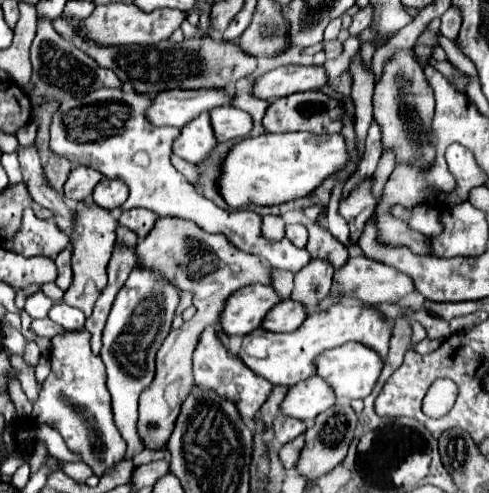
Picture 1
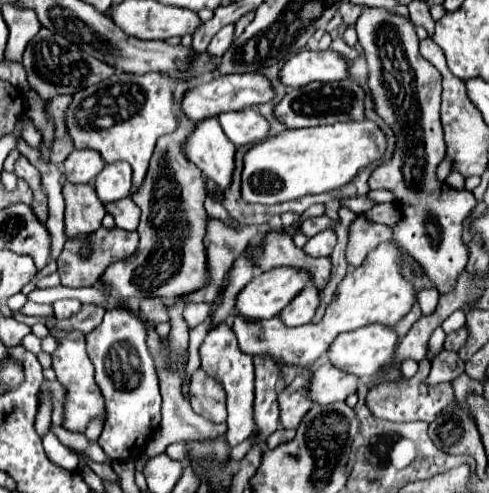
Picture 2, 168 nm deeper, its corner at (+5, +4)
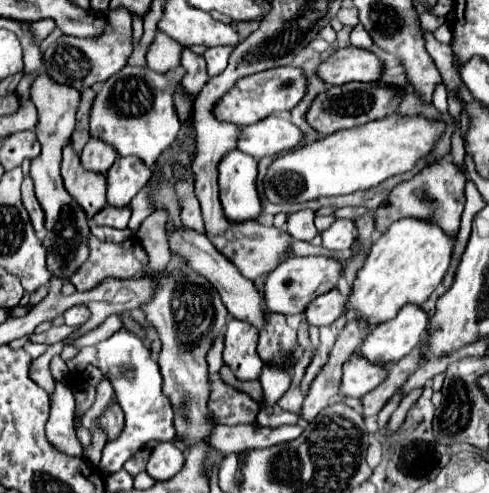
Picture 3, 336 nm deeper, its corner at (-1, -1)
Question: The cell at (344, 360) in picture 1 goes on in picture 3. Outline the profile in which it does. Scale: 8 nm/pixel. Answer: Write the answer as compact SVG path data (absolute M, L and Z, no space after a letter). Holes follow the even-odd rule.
M407 304L393 320L387 320L363 338L357 354L367 356L375 364L391 364L407 356L419 342L427 328L427 314L421 306Z

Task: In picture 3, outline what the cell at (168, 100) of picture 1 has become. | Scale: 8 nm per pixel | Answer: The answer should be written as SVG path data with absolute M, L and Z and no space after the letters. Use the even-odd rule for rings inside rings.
M293 66L273 68L273 70L253 74L253 76L245 76L239 82L235 82L235 86L219 98L219 104L215 106L215 118L223 122L247 126L247 124L263 120L265 116L273 112L289 112L303 98L305 88L307 88L307 80L303 72Z

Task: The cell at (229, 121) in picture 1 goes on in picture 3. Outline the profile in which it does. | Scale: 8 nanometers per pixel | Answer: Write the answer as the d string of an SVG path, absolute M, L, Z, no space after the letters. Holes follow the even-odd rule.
M267 116L255 124L243 126L243 132L239 132L239 150L259 160L263 156L275 156L279 152L293 150L301 136L301 130L289 120Z

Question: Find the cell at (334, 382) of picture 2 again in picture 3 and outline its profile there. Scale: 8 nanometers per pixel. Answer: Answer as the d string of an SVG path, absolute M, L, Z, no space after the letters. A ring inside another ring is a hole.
M353 354L343 364L343 380L339 388L341 398L363 398L387 376L387 368L381 364L371 364L363 356Z

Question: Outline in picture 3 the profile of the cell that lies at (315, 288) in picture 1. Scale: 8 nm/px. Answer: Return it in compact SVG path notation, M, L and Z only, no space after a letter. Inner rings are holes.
M335 220L335 224L331 228L327 228L325 232L321 232L321 238L323 238L323 246L327 250L347 250L353 240L357 236L357 228L355 228L355 222L353 220Z

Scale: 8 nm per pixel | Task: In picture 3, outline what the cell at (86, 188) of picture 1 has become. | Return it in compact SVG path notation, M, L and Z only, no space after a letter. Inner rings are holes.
M91 138L81 152L83 168L87 168L91 172L99 172L99 174L105 174L111 168L111 164L115 162L115 158L117 158L117 152L109 144L95 140L95 138Z

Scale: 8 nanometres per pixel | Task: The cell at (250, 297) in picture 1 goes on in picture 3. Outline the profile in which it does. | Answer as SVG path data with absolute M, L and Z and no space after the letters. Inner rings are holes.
M309 256L309 258L287 258L283 264L279 264L275 270L267 274L263 300L267 306L267 312L275 314L301 314L307 304L317 298L319 294L325 294L333 290L341 278L341 264L331 258L323 256Z

